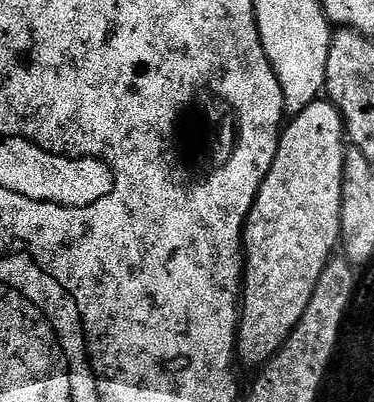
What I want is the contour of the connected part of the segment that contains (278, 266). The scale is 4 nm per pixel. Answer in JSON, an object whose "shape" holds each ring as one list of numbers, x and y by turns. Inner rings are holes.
{"shape":[[320,99,313,102,305,111,294,114,286,122,285,128,279,134,279,146,277,155,273,159,273,167,269,167,269,175,261,183,257,191,257,199,247,216,247,223,243,227,243,244,245,246,245,272,241,278,241,316,239,318,239,331,237,334,237,353,251,365,262,366,278,353,283,344,287,342,287,336,297,327,301,315,305,315,305,307,309,307,309,299,313,299,313,291,321,279,321,271,325,271,328,261,332,260,337,246,341,241,341,207,343,206,343,154,345,152,345,130,343,117,339,110,331,104,330,100]]}

